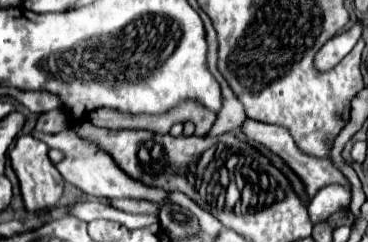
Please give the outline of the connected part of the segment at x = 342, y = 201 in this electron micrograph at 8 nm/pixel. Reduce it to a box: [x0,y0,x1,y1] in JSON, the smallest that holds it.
[309,185,351,221]

